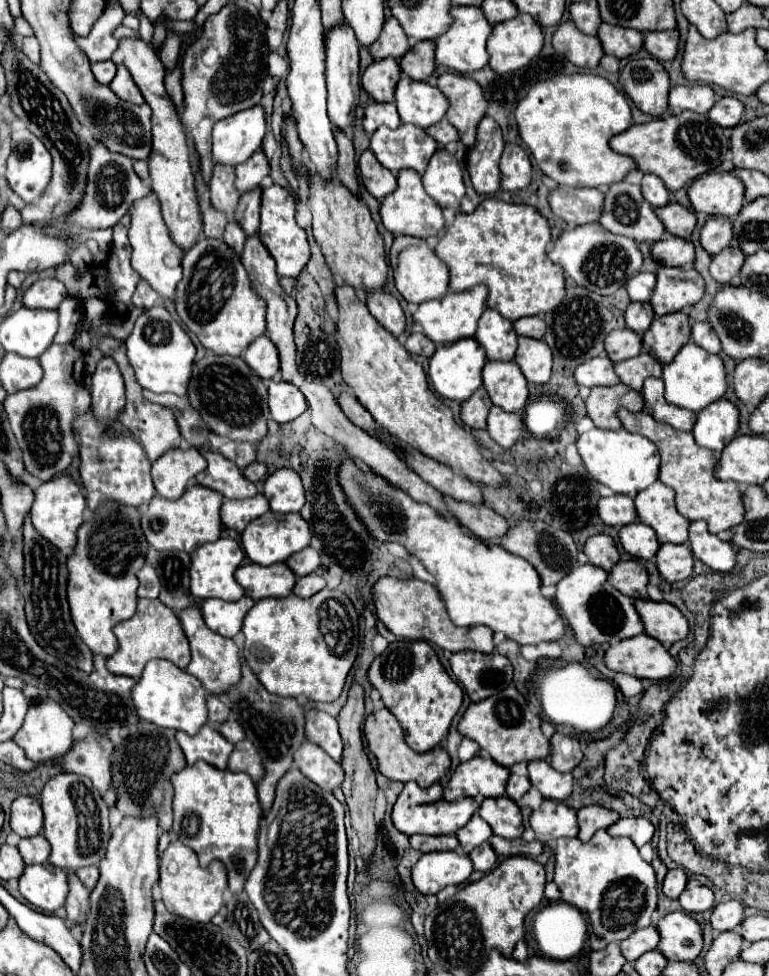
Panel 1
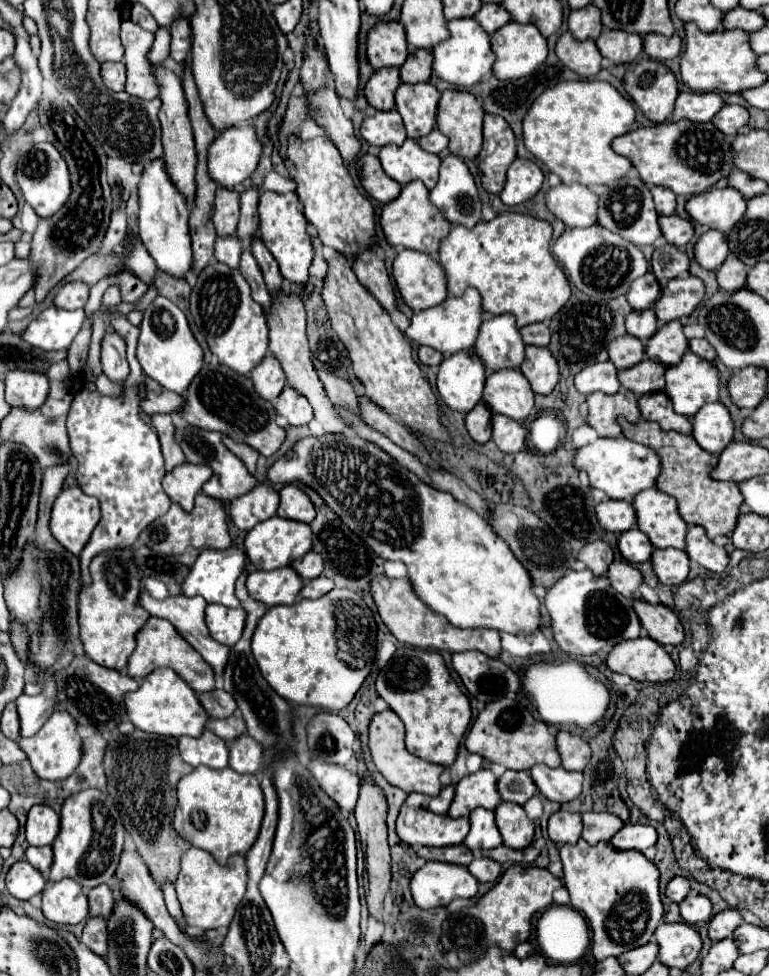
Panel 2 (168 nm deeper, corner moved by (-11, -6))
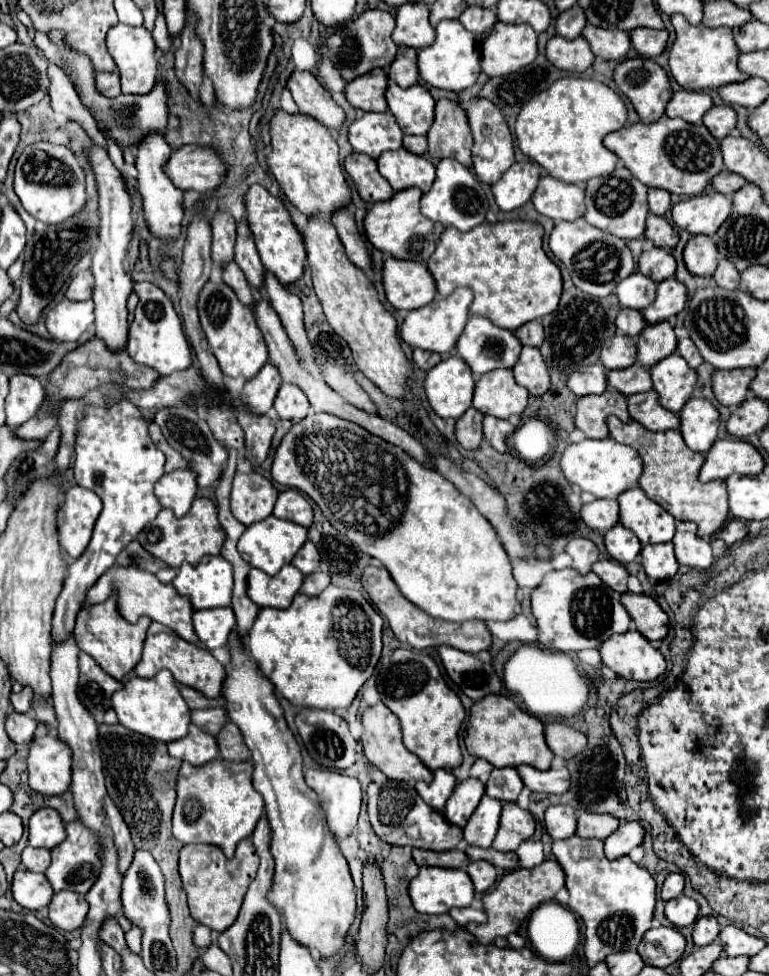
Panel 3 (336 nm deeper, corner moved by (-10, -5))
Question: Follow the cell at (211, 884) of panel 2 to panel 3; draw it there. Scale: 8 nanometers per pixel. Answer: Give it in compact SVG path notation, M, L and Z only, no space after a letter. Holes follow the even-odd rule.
M244 839L232 859L226 859L214 845L184 845L180 851L180 875L184 891L188 895L190 915L196 923L202 923L214 931L228 929L240 911L244 893L258 871L258 857L250 839Z

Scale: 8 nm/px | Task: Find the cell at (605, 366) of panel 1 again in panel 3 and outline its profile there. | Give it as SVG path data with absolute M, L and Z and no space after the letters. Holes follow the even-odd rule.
M596 363L596 365L576 369L568 379L568 387L578 397L590 395L590 393L604 393L606 387L608 387L608 383L606 383L606 367L602 367L602 363Z

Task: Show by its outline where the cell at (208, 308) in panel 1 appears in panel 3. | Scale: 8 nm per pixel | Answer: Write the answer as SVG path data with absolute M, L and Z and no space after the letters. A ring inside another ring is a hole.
M208 281L200 295L198 295L198 315L200 315L200 323L202 329L206 333L208 345L214 353L214 357L220 363L220 369L224 375L228 377L254 377L262 365L268 361L268 349L264 343L264 337L256 325L254 313L248 307L242 307L242 303L238 303L238 295L234 295L234 291L230 291L230 285L226 285L224 281Z

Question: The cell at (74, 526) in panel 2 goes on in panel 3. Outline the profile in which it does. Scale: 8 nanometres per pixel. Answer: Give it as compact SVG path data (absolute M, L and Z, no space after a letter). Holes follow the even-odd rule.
M70 487L64 495L64 501L58 505L56 523L58 523L58 541L60 547L72 557L80 557L90 543L94 523L102 511L100 497L82 487Z

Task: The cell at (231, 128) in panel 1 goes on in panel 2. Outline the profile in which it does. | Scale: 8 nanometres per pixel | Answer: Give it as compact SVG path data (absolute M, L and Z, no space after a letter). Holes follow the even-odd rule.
M247 124L245 128L231 128L223 134L219 134L207 148L207 174L213 182L225 188L235 188L237 184L243 184L253 170L259 164L261 156L261 142L255 136L255 128Z

